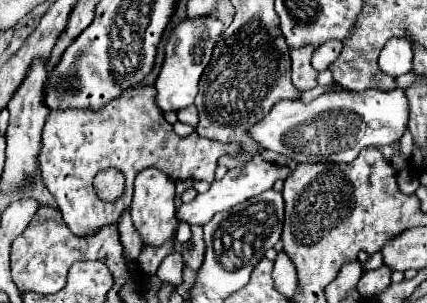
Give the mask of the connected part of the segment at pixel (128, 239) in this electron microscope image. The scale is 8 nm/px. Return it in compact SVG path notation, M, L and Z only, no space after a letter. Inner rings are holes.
M125 211L119 219L119 235L121 235L121 243L123 243L123 249L125 249L125 255L127 259L131 259L131 263L137 261L143 245L139 243L139 235L131 223L131 217L129 217L129 211Z

